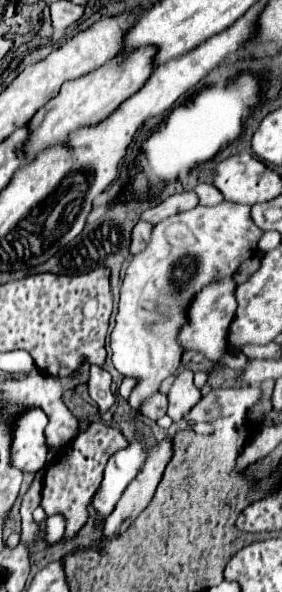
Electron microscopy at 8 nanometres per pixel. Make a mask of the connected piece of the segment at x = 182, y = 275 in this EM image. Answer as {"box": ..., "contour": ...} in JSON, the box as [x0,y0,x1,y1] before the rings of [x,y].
{"box":[110,200,262,416],"contour":[[[224,200],[216,206],[196,206],[162,220],[156,224],[148,248],[132,258],[122,284],[110,346],[116,370],[136,380],[128,398],[136,416],[140,416],[144,402],[158,394],[160,384],[176,374],[180,366],[184,350],[176,342],[176,334],[184,324],[184,312],[192,296],[208,282],[234,274],[242,260],[256,254],[262,234],[252,222],[250,206]]]}

